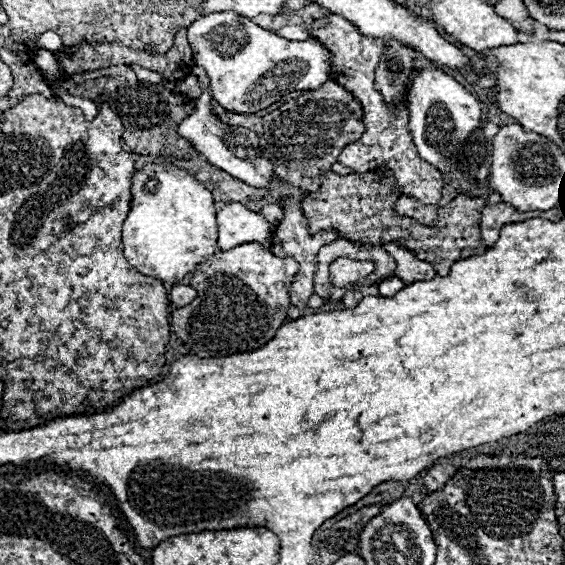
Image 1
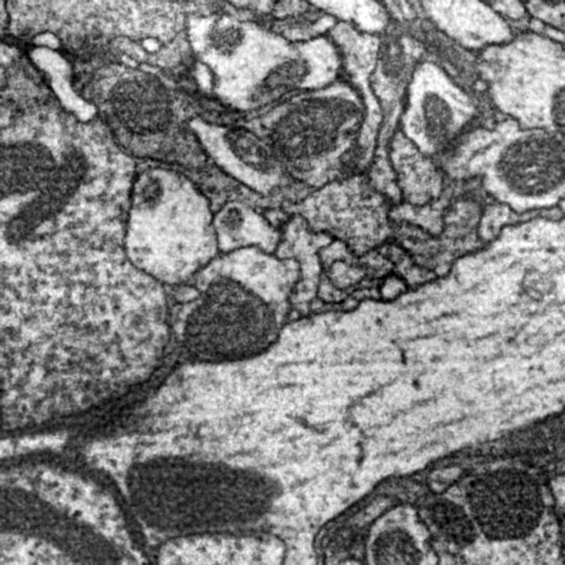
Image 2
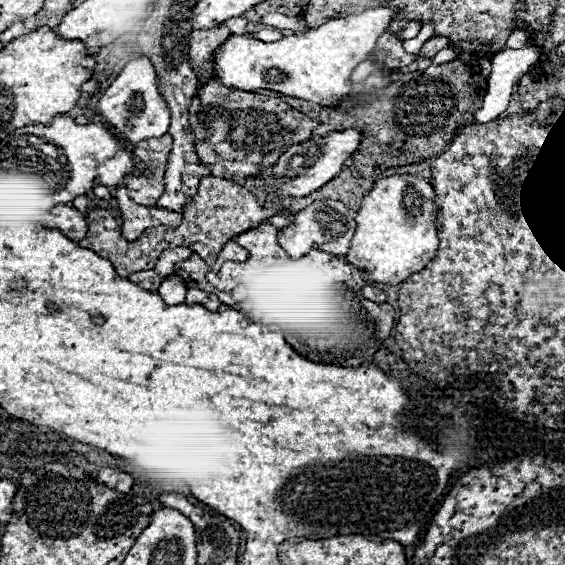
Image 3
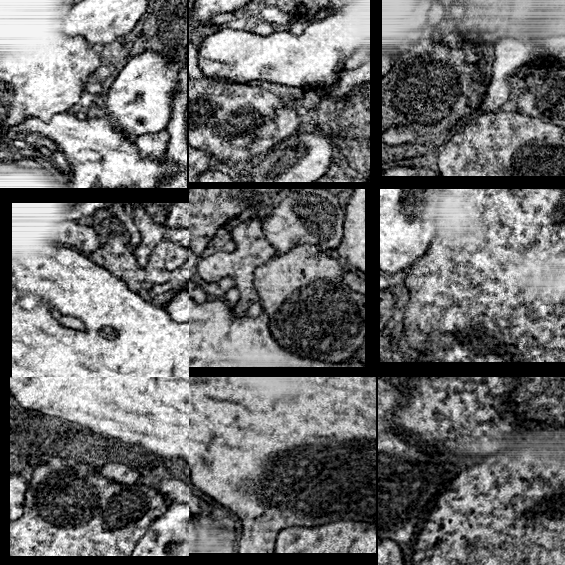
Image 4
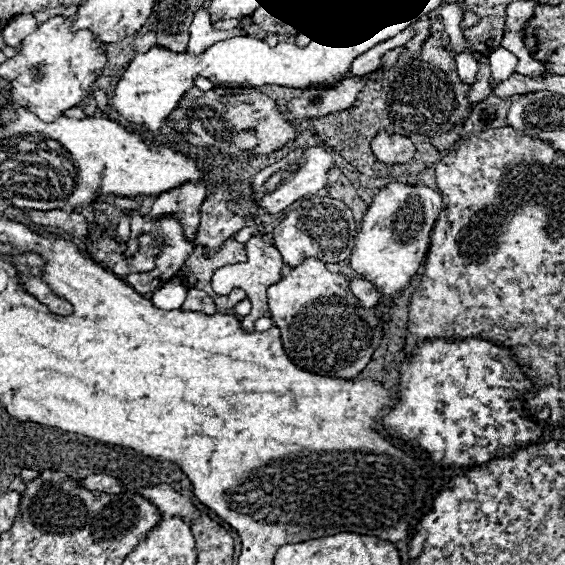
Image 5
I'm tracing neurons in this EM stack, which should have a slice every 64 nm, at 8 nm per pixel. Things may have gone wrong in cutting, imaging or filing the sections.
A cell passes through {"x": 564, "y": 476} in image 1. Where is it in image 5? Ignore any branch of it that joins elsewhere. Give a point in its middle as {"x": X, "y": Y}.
{"x": 8, "y": 506}

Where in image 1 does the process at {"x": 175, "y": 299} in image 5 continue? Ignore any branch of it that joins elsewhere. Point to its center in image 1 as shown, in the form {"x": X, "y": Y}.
{"x": 391, "y": 285}

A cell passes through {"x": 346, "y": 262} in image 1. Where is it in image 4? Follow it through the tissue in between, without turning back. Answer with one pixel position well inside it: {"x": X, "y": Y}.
{"x": 253, "y": 250}

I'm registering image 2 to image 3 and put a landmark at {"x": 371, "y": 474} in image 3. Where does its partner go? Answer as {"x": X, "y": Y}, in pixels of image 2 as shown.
{"x": 193, "y": 474}

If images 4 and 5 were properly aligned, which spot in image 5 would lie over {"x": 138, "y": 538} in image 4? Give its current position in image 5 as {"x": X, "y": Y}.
{"x": 129, "y": 548}

